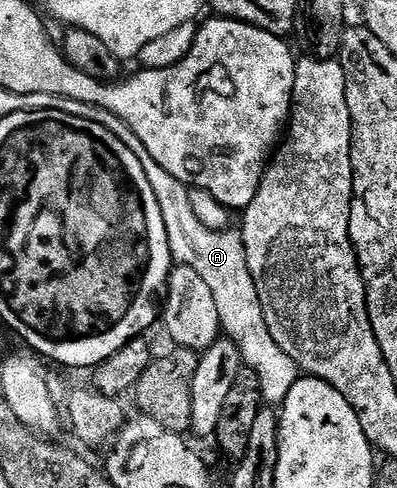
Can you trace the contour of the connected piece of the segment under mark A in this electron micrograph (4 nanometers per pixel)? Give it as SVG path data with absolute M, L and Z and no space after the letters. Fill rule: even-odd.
M36 94L32 98L32 108L35 112L72 114L72 118L84 118L84 122L96 122L96 126L104 126L113 136L120 138L120 142L124 142L124 146L128 146L132 154L136 154L136 162L144 166L148 186L152 186L152 194L156 194L156 202L160 202L160 214L164 216L164 230L168 232L171 257L178 264L192 266L192 270L196 270L196 274L200 274L200 278L208 282L208 287L212 289L212 298L216 298L216 310L220 314L222 332L236 342L242 355L243 365L251 368L256 378L260 378L263 405L281 406L288 398L288 390L296 386L300 378L300 369L295 360L288 358L288 354L280 350L276 338L272 338L268 330L268 322L260 306L258 291L252 282L252 274L248 270L241 231L222 232L223 230L209 228L204 222L200 222L200 218L194 212L195 201L190 200L191 193L186 185L172 178L168 170L159 166L148 154L148 150L144 150L136 134L132 134L132 130L128 130L128 126L124 126L120 118L111 116L105 108L87 104L82 98L73 100L65 94L57 96Z

